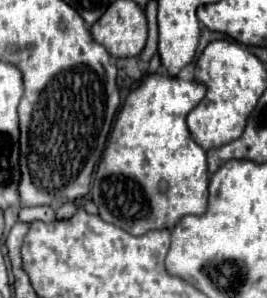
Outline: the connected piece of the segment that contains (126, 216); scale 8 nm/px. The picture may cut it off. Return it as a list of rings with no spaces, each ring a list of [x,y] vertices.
[[[168,74],[148,76],[132,90],[110,132],[104,156],[92,176],[92,200],[100,210],[100,218],[122,228],[132,236],[142,236],[150,230],[172,230],[176,222],[188,214],[204,214],[208,206],[208,164],[206,152],[192,140],[186,114],[204,98],[206,86],[186,82]]]

